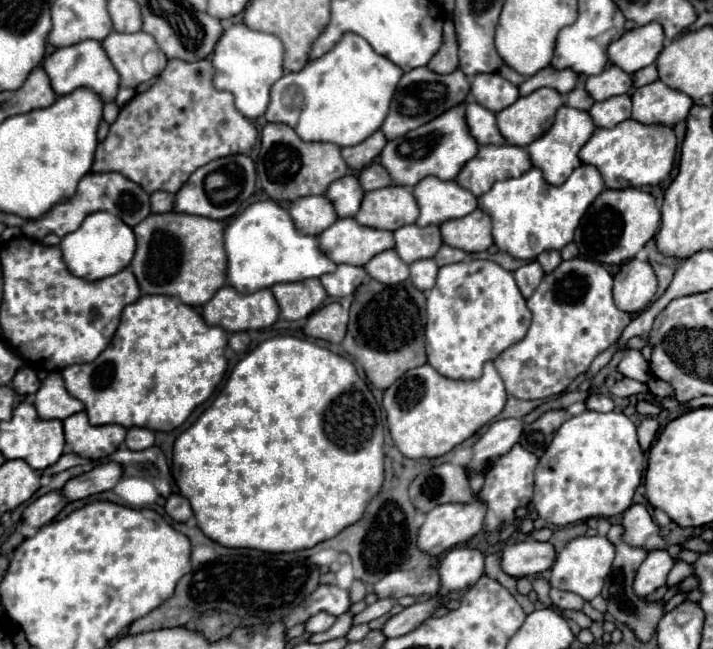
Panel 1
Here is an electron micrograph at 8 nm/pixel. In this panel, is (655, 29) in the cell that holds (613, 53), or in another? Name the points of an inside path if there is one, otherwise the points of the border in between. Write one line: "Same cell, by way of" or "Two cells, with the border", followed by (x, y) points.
Same cell, by way of (631, 50), (645, 34)

